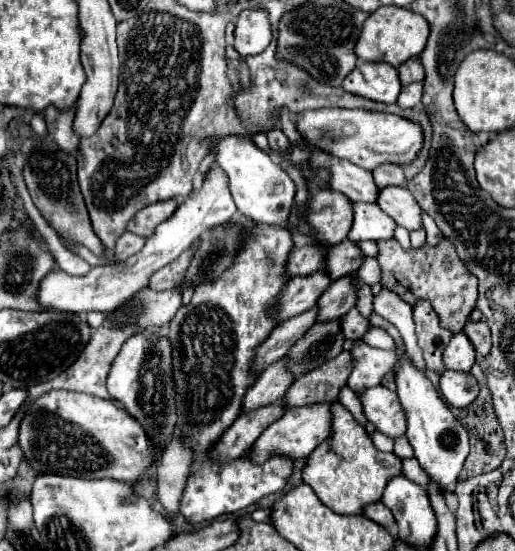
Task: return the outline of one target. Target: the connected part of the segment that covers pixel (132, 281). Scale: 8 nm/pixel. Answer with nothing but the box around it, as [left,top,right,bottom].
[38,163,236,313]

